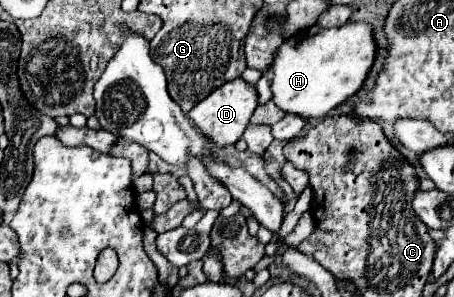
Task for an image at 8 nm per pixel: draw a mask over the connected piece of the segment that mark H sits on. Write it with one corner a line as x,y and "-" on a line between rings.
349,21
335,29
323,29
319,25
303,29
295,33
295,37
285,39
275,53
275,61
271,65
273,103
281,111
303,119
325,117
333,107
361,89
373,59
375,41
371,35
371,25
367,23

